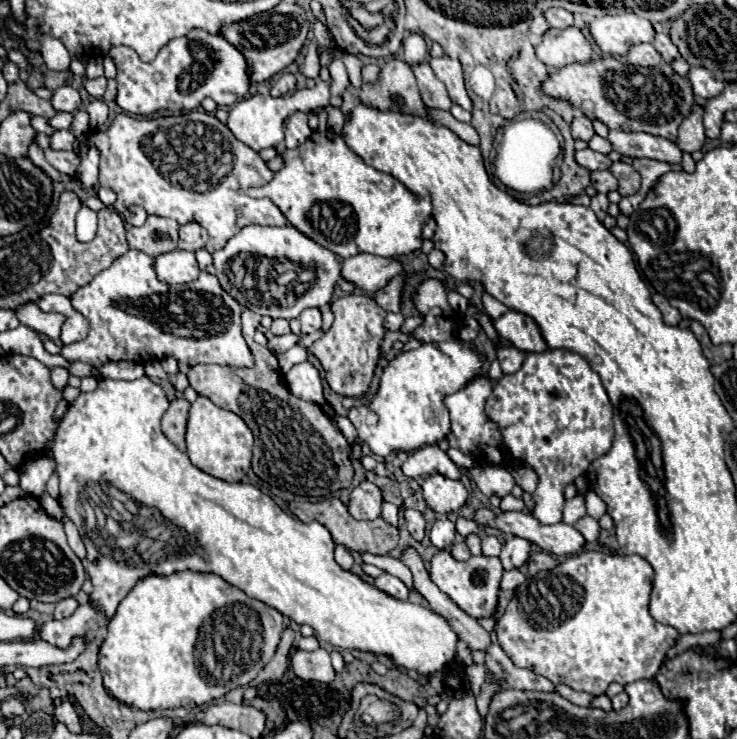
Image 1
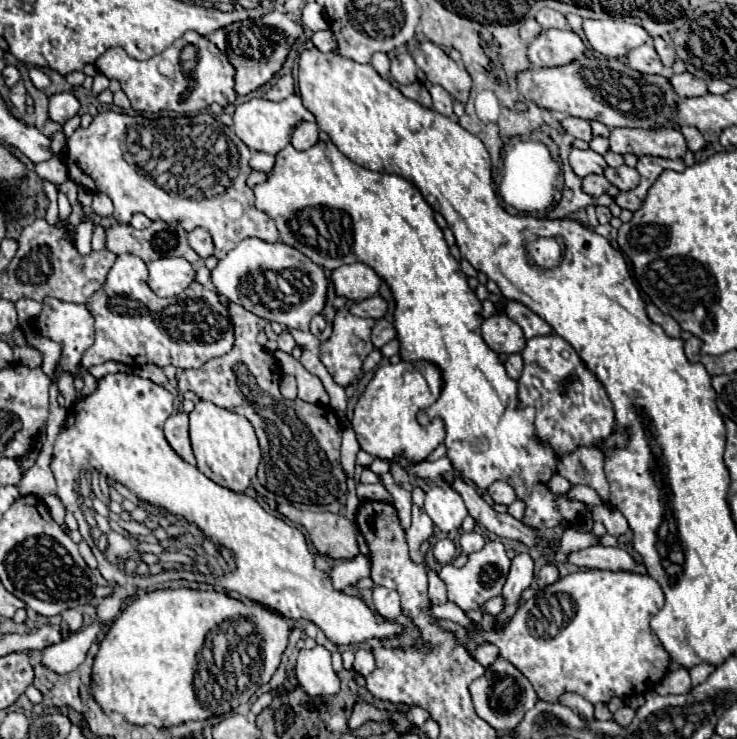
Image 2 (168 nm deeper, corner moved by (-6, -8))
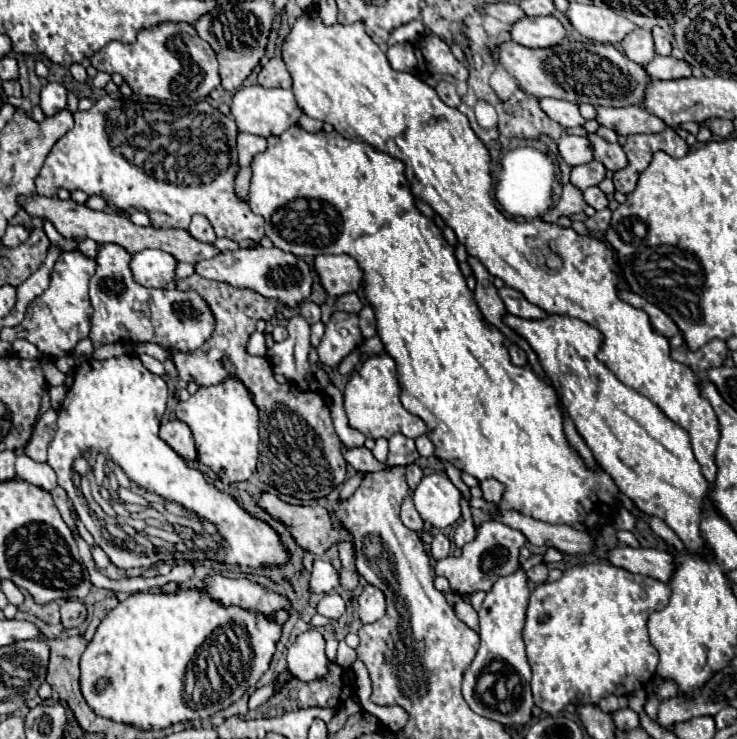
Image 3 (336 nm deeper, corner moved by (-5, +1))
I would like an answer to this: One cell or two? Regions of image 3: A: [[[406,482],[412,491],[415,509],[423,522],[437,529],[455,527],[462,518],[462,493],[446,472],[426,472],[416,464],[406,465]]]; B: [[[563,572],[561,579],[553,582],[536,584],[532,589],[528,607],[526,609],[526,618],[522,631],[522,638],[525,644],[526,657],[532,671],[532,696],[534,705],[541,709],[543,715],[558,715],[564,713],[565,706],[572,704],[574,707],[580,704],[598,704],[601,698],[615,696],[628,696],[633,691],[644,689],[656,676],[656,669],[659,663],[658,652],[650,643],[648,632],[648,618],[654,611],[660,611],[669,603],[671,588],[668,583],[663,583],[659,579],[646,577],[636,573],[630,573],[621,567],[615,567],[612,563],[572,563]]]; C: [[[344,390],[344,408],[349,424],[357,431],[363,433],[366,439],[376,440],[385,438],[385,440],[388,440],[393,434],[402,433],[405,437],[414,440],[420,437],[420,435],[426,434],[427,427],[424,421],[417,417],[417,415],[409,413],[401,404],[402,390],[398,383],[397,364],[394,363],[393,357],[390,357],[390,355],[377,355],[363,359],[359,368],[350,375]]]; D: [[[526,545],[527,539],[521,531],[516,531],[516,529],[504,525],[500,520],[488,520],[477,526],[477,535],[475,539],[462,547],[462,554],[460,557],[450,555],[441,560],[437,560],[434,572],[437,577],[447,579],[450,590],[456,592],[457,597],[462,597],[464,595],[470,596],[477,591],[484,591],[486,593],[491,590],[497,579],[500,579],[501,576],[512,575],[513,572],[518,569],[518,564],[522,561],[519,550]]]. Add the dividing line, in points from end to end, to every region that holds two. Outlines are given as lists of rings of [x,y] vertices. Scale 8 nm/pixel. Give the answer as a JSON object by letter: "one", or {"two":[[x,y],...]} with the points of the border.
{"A":{"two":[[425,471],[419,482],[414,492]]},"B":"one","C":"one","D":"one"}

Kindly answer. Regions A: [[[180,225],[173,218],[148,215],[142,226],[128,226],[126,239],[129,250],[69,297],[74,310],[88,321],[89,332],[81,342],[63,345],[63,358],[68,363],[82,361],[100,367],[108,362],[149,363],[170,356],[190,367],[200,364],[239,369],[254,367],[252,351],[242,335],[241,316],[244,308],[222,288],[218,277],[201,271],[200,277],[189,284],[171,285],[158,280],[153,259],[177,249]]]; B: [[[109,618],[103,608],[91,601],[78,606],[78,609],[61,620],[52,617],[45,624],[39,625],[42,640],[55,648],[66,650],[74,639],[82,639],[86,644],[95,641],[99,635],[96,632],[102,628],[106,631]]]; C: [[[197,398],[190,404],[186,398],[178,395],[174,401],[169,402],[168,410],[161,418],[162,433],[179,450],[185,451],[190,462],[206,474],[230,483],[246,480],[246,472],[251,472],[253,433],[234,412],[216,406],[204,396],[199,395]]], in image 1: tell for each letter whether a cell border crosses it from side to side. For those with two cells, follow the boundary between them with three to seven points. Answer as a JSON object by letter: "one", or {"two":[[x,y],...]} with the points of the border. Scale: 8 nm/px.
{"A":{"two":[[129,249],[139,249],[152,259]]},"B":"one","C":{"two":[[191,404],[184,435],[185,450]]}}

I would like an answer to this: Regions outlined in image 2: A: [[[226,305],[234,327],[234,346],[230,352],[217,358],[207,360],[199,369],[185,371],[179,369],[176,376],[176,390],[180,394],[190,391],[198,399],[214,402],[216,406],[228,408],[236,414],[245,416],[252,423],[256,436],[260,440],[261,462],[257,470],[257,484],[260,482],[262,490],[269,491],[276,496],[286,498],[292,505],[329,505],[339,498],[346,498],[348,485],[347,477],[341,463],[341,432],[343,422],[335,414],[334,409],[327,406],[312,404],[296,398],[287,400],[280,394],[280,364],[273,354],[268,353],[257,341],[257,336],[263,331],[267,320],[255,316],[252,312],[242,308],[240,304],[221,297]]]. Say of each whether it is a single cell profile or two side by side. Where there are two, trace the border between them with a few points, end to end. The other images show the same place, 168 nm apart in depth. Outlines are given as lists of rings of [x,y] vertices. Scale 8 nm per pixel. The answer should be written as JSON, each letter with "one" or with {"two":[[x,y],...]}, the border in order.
{"A":"one"}

